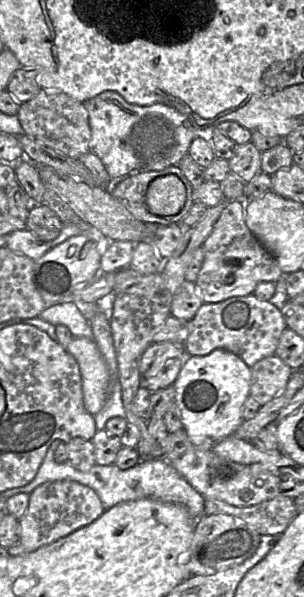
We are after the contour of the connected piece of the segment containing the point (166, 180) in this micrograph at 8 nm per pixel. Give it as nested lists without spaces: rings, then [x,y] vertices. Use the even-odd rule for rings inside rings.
[[[174,174],[156,178],[146,192],[148,210],[159,217],[176,215],[183,208],[185,201],[185,184]]]

